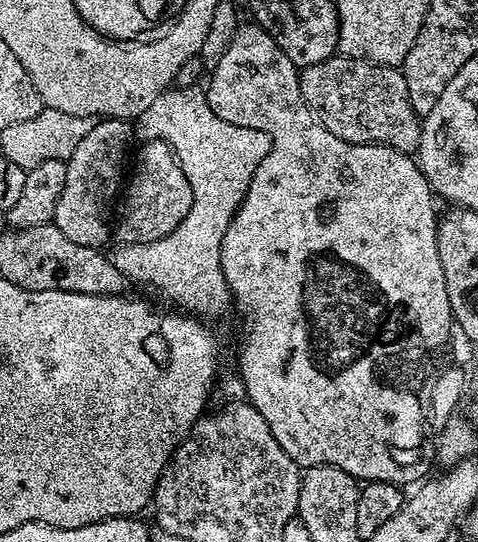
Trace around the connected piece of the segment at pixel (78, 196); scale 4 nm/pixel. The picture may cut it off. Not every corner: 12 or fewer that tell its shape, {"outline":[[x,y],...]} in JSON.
{"outline":[[103,118],[66,162],[52,220],[96,248],[111,239],[135,126]]}

